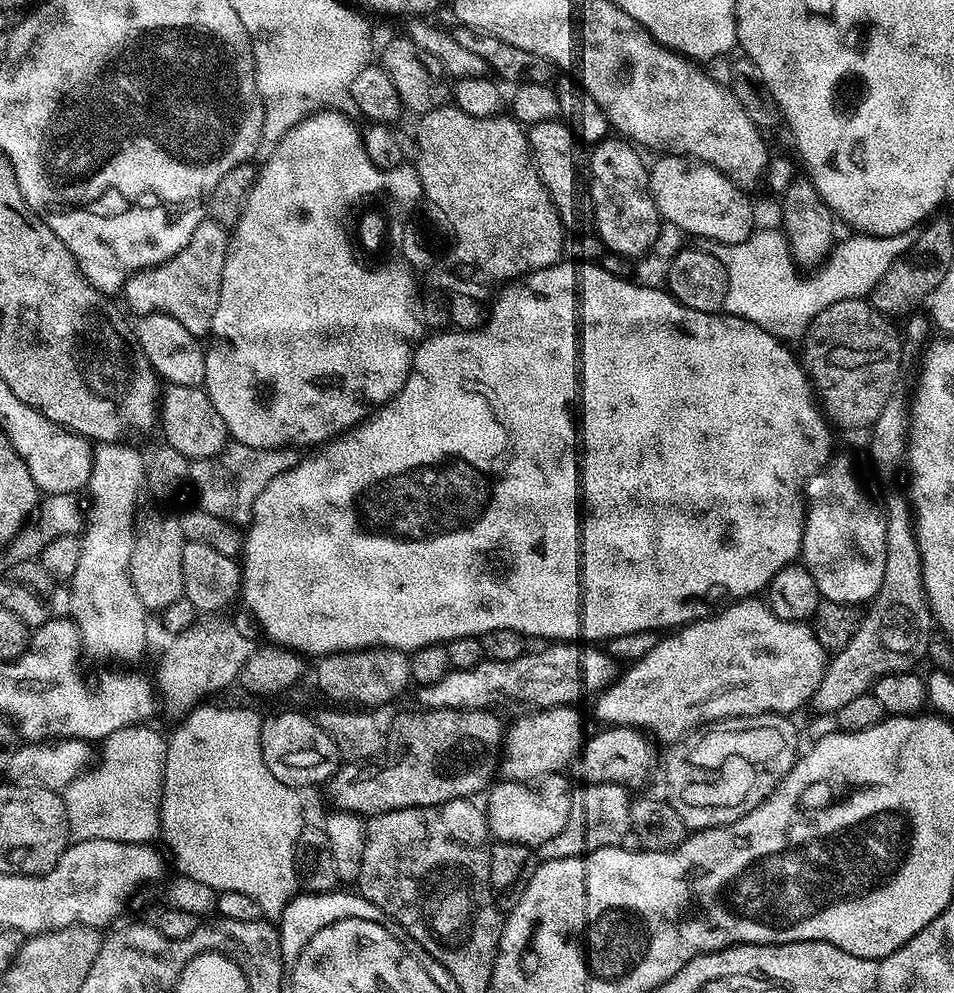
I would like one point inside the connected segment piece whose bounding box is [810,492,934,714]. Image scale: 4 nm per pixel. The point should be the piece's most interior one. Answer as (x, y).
(895, 633)

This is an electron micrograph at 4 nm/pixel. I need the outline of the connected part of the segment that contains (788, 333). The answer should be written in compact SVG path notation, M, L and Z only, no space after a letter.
M753 231L752 236L741 244L714 244L709 243L706 251L711 256L718 258L728 275L728 293L724 299L723 311L729 316L741 316L743 320L754 322L754 326L762 326L771 336L777 340L785 342L799 341L811 326L812 320L826 310L834 302L843 300L859 300L862 294L872 293L878 286L880 279L874 276L867 284L864 279L868 276L868 252L860 248L857 252L848 252L844 244L837 243L828 253L826 259L819 265L817 272L812 272L809 276L803 276L796 267L797 261L792 257L789 248L787 235L783 231L760 232Z

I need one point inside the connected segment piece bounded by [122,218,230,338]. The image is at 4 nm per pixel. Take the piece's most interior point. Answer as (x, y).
(187, 287)

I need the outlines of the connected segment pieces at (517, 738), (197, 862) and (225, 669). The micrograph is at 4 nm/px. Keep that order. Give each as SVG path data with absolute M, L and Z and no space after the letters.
M565 706L563 708L545 708L543 712L529 712L527 714L521 714L511 721L512 729L509 730L505 736L502 736L502 744L504 740L504 757L500 760L500 776L505 780L522 780L525 782L535 782L542 776L551 776L553 774L560 774L565 771L564 767L571 765L575 761L578 753L582 748L582 735L580 736L580 716L576 713L577 709L572 706Z
M196 708L167 737L168 749L164 760L164 785L161 786L159 835L166 847L172 851L176 859L175 871L181 876L194 878L194 882L206 882L216 892L238 890L238 894L247 894L258 902L261 913L268 918L278 918L289 900L298 892L296 875L296 843L300 831L306 826L304 820L304 800L297 789L286 786L266 770L266 762L262 758L262 742L260 741L261 713L235 712L232 708Z
M200 618L186 631L171 637L172 645L160 660L160 669L155 679L159 687L172 696L208 696L223 688L235 685L240 678L242 666L254 650L251 644L234 625L224 618Z

